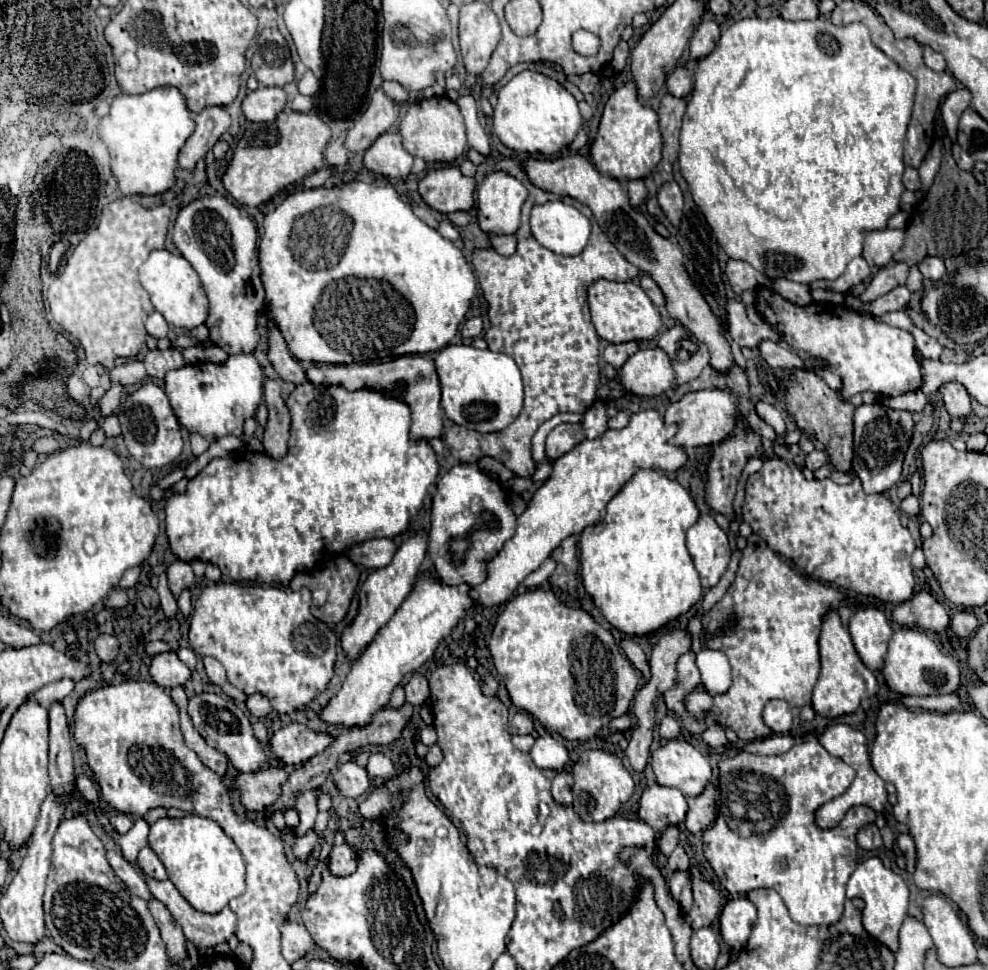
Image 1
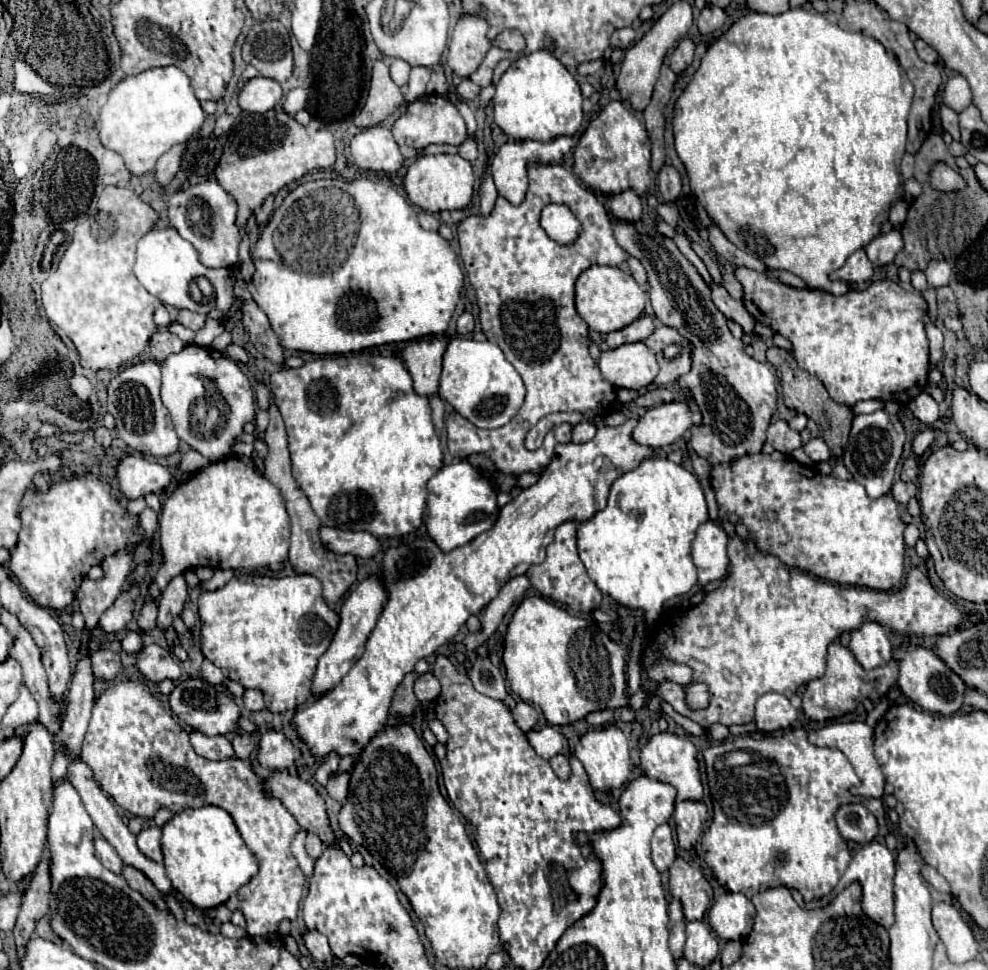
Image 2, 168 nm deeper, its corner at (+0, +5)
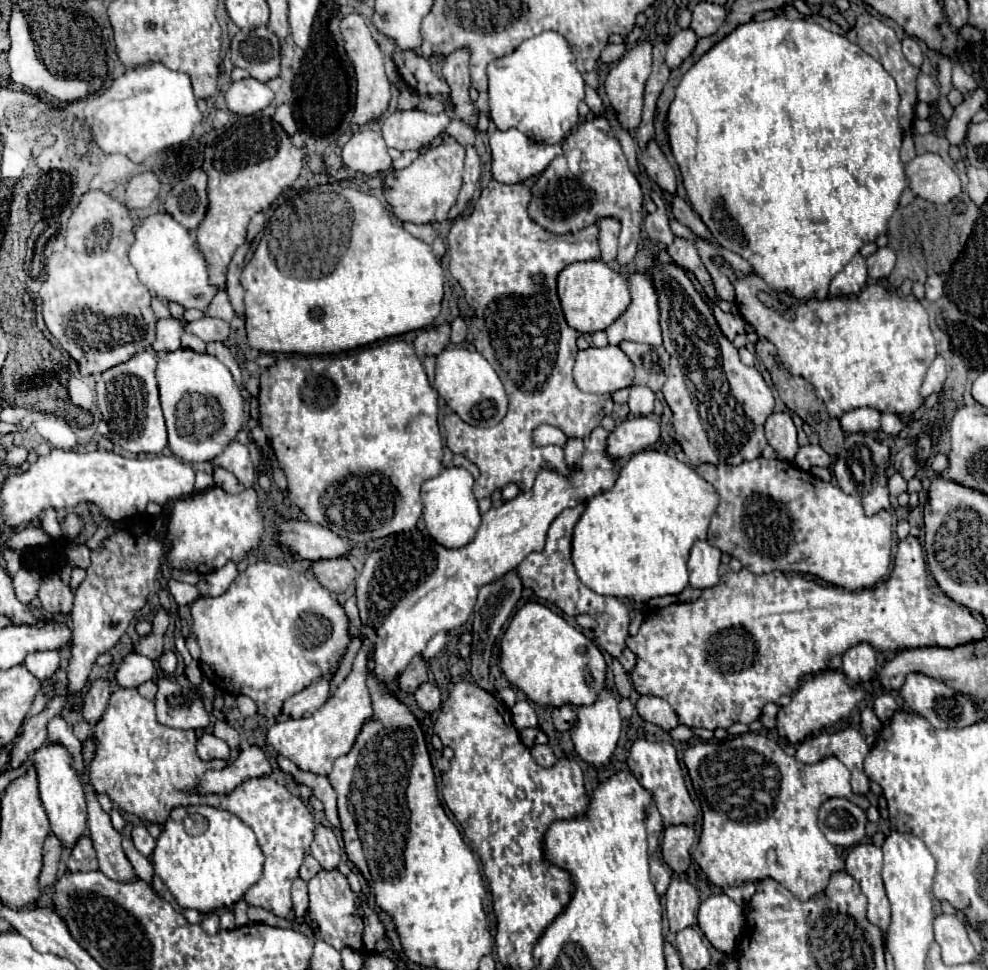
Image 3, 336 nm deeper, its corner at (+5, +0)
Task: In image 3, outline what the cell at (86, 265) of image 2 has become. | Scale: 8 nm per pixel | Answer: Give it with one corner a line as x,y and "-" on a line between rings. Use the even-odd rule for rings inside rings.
89,191
81,197
69,217
65,247
55,251
47,261
47,281
39,291
43,317
55,341
77,361
81,375
101,375
103,371
131,359
137,351
149,349
155,341
157,319
151,309
151,293
137,279
137,271
127,257
133,239
133,219
129,217
127,207
103,191

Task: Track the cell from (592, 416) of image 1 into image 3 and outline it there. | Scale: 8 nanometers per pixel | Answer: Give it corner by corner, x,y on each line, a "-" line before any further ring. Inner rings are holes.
569,439
565,445
565,461
571,469
579,463
581,455
583,455
583,441
581,439

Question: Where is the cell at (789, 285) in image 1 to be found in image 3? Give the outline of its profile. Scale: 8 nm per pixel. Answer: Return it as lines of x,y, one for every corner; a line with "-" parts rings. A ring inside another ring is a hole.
677,195
671,197
671,211
673,211
675,219
677,219
679,223
687,225
695,235
699,235
699,237
703,237
703,239
711,239
709,229
703,225
703,221
693,213
693,209
691,209
681,197
677,197

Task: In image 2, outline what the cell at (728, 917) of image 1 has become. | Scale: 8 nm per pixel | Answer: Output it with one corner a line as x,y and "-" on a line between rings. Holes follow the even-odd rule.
726,892
708,912
708,922
716,936
724,940
746,940
754,924
754,904
744,894

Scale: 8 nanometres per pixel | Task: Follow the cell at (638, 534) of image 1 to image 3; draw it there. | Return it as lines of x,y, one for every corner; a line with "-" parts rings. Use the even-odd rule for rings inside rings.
645,449
645,451
639,451
637,455
633,455
621,469
619,469
619,475
617,475
617,481
611,489
607,491
601,491
597,493
593,499
589,499
587,507
585,507
585,513
581,515
581,519
577,521
575,525
575,535
573,535
573,565
575,565
575,571
579,575
579,579
583,581
583,585
587,585
589,589
593,589
595,593
601,593
601,595
613,595
613,597
619,597
619,599
633,599
633,601
649,601
653,597
663,597
663,595
677,595
681,593
685,587
687,587
687,557
689,557
689,551
693,547
695,541
699,539
707,539
707,529
709,529
709,521
711,521
711,515
713,511
717,509
717,503
719,503
719,495
715,491
715,487
711,483
707,483
703,477
697,475
697,471
685,463
681,463
677,457
671,457
667,453
661,453
661,451
655,451
655,449

